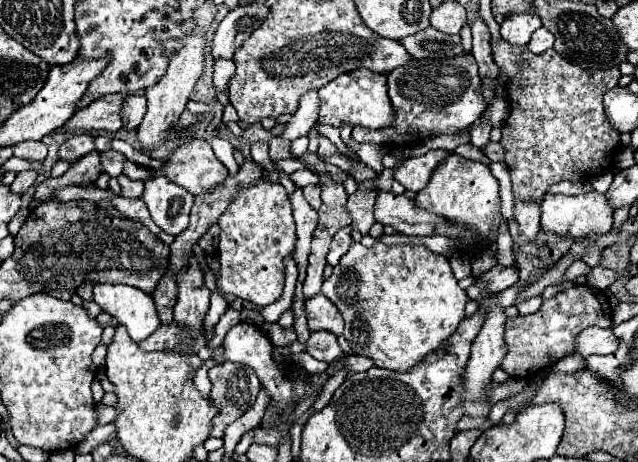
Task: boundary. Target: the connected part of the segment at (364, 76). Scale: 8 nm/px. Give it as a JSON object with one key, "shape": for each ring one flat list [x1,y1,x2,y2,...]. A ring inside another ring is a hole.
{"shape":[[356,69,350,73,338,75,338,79,330,81,326,87,318,91,320,97,320,113,318,123,332,125,336,129,342,129,344,125,350,127,366,127,366,129,384,129,394,119,394,105,388,97,386,87,386,75,372,73,368,69]]}

